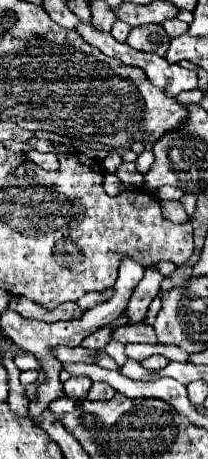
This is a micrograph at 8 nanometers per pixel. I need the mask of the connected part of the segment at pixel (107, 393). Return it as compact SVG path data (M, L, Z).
M94 382L86 398L88 400L110 400L110 398L114 398L114 394L116 394L116 390L112 390L112 386L108 386L104 382Z

